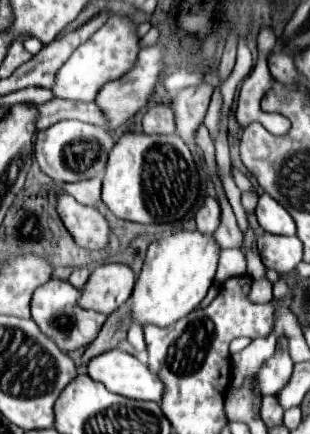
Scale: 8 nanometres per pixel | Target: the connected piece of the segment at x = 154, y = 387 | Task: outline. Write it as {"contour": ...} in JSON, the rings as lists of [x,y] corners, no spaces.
{"contour":[[[112,349],[92,359],[92,363],[88,363],[88,375],[104,383],[108,391],[130,399],[160,403],[164,397],[164,383],[158,375],[134,355],[120,349]]]}

